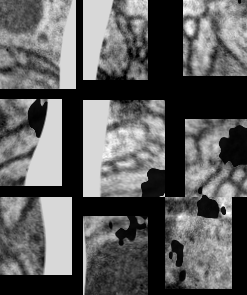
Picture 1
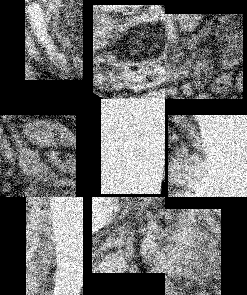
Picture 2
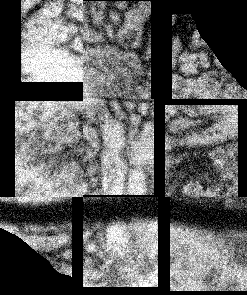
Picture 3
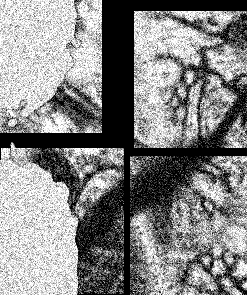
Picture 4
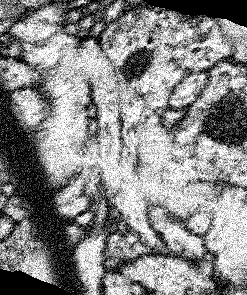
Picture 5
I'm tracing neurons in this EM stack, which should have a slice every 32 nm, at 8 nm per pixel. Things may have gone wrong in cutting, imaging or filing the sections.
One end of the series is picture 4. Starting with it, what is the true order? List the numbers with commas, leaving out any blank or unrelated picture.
4, 3, 2, 1, 5

